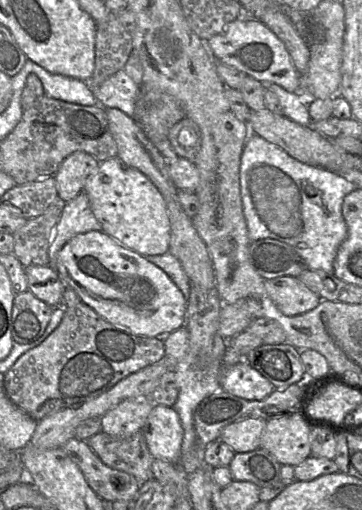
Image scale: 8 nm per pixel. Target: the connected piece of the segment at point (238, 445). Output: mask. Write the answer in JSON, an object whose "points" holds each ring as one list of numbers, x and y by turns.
{"points":[[247,417,225,426,219,439,235,453,253,451,261,446,261,436,267,419]]}

